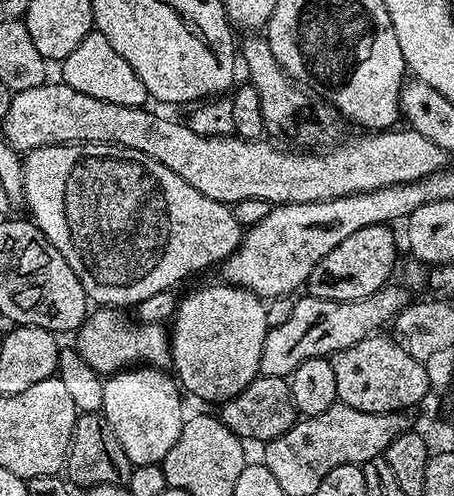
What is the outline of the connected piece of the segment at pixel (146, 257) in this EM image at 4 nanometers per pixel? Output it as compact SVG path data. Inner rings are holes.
M81 142L71 146L43 146L37 150L29 150L23 155L23 159L24 199L31 221L36 223L36 227L43 232L46 240L50 240L50 244L54 244L54 248L58 248L58 252L62 252L66 264L70 264L70 268L74 268L89 299L101 307L125 308L124 306L128 306L128 308L135 308L142 300L146 300L146 296L154 296L154 292L172 290L183 278L188 278L191 274L196 274L199 270L214 265L215 262L216 265L223 263L224 259L230 257L240 246L242 227L238 224L238 220L234 220L231 205L218 200L210 200L210 196L202 196L202 192L198 192L198 188L190 188L190 184L186 184L186 180L182 180L182 176L174 176L174 172L170 172L170 168L166 168L166 164L158 164L158 160L154 160L142 152L134 152L134 148L107 146L97 142Z

